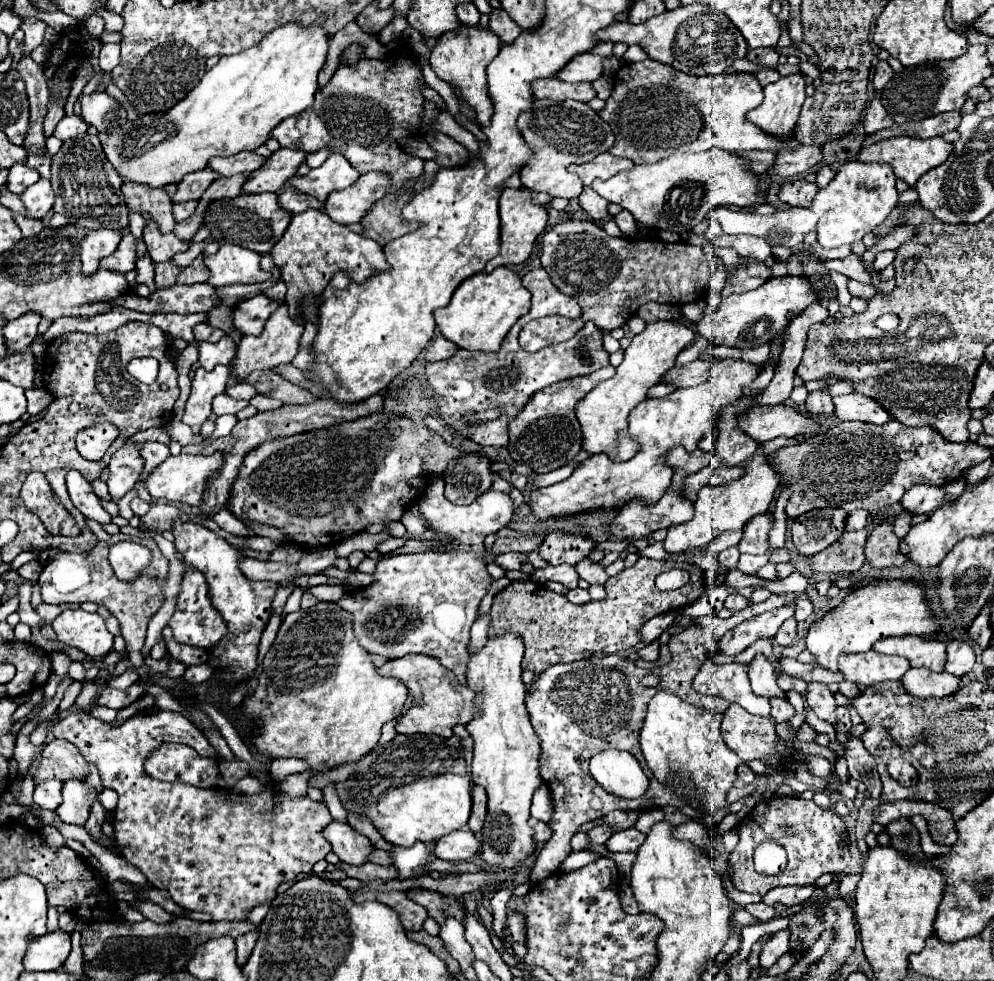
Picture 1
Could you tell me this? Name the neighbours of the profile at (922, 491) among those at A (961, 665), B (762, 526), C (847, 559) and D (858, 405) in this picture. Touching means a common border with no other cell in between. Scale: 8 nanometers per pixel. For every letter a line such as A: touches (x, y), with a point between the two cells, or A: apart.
A: apart
B: apart
C: apart
D: apart

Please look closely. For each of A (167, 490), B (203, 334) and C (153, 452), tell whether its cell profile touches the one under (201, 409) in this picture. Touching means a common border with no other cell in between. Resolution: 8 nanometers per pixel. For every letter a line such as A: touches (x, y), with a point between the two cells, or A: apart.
A: apart
B: apart
C: apart

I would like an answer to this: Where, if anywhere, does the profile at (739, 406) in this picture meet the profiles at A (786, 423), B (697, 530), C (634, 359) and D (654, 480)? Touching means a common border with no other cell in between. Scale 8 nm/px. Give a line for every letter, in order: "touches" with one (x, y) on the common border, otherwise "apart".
A: touches (743, 431)
B: touches (751, 458)
C: apart
D: touches (722, 410)

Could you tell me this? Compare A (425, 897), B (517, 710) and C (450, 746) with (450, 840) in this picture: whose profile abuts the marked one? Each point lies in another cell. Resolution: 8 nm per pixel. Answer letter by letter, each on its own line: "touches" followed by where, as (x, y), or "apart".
A: apart
B: touches (480, 847)
C: touches (450, 832)

